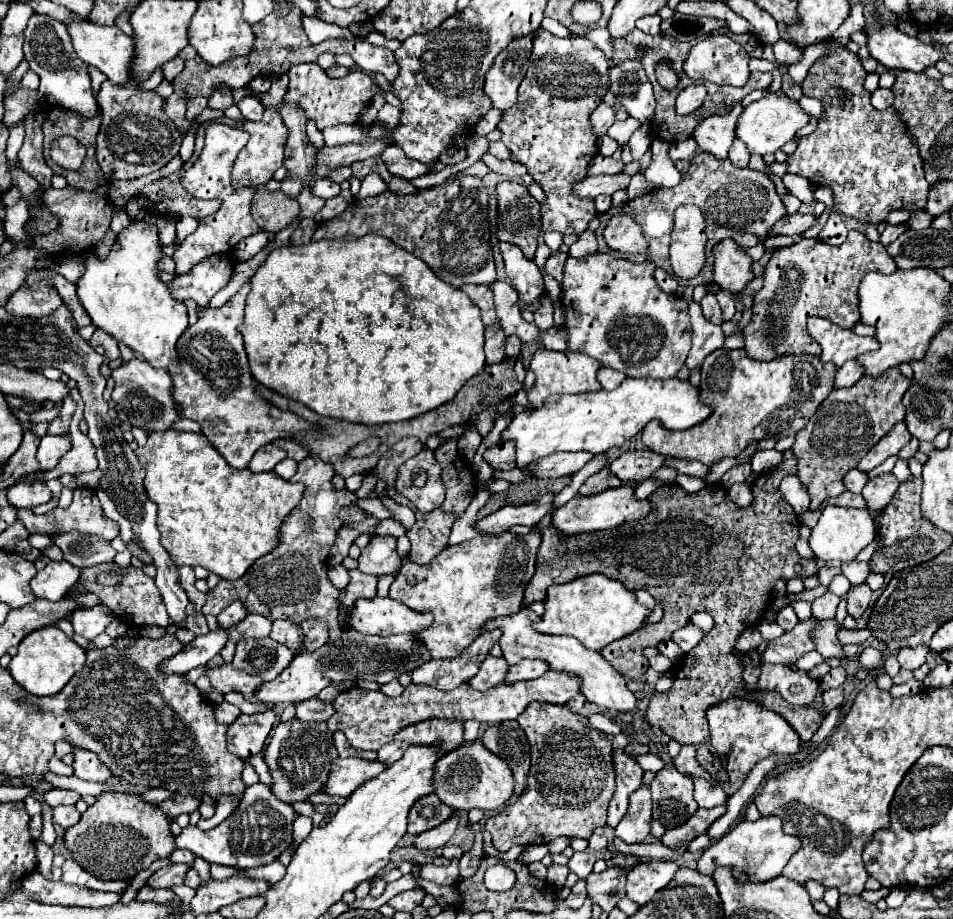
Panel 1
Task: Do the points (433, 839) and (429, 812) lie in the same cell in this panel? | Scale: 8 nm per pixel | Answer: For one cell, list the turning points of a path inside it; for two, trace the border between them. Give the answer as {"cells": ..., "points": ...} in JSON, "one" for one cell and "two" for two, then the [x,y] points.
{"cells":"two","points":[[414,837],[441,825],[444,821],[448,820],[448,817],[453,812]]}

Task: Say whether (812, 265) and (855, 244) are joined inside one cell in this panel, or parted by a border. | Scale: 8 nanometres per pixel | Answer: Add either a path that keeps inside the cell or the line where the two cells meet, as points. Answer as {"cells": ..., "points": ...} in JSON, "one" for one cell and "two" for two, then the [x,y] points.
{"cells":"one","points":[[827,259]]}

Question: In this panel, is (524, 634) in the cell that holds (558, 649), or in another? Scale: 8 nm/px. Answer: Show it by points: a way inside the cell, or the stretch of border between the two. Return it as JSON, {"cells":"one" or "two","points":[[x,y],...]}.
{"cells":"one","points":[[539,642]]}

